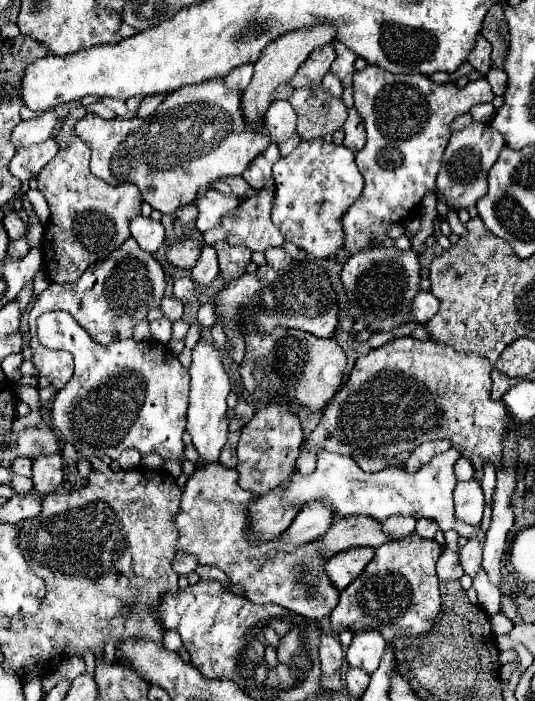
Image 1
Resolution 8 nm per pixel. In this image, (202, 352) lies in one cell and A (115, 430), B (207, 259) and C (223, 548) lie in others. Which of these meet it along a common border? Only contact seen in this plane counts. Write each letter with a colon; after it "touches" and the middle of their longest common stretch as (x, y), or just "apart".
A: touches (188, 399)
B: apart
C: touches (207, 463)

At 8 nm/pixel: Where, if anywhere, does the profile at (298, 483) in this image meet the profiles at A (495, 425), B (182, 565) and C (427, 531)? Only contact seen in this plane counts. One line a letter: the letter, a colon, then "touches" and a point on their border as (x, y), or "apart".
A: touches (336, 452)
B: apart
C: touches (431, 521)

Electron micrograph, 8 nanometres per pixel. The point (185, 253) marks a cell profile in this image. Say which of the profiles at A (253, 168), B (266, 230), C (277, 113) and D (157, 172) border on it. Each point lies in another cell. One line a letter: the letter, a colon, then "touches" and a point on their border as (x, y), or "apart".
A: apart
B: apart
C: apart
D: apart

